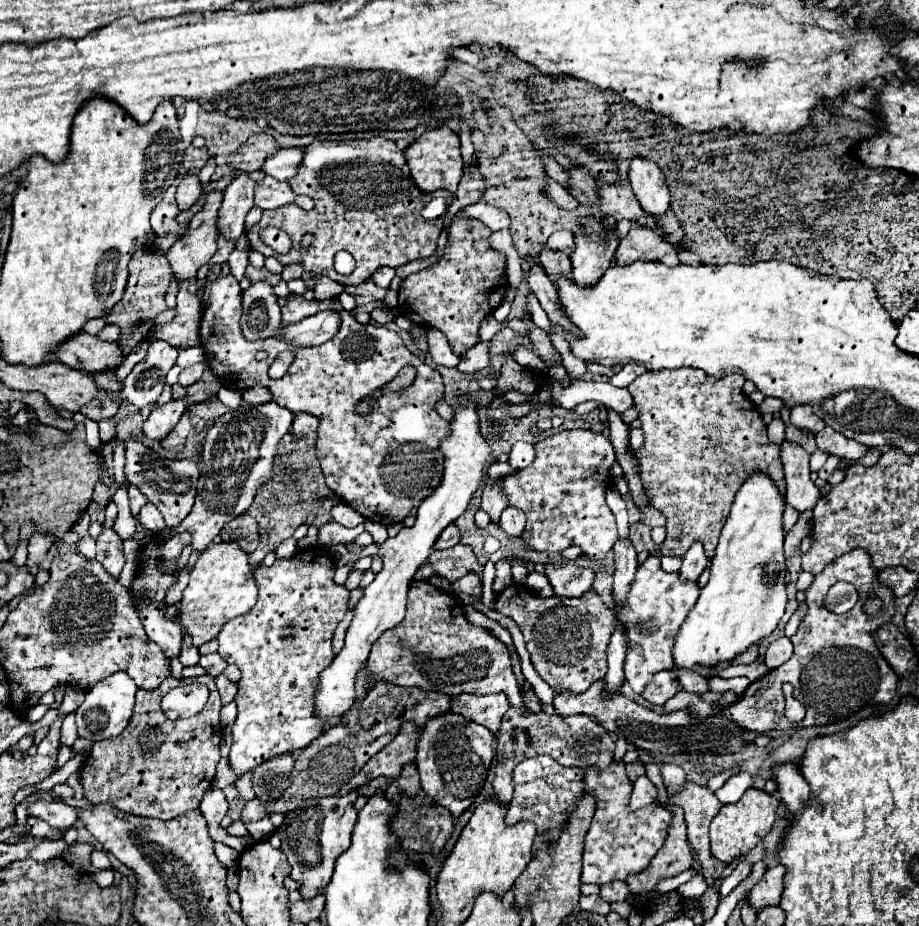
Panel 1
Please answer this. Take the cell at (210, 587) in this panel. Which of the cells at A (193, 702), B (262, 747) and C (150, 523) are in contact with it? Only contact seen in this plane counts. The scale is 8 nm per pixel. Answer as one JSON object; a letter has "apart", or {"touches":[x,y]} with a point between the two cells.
{"A":"apart","B":{"touches":[250,609]},"C":"apart"}

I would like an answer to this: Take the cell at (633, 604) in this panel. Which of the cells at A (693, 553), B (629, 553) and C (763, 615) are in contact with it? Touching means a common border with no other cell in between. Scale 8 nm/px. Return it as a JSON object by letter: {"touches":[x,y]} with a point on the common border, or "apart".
{"A":{"touches":[684,579]},"B":{"touches":[630,586]},"C":{"touches":[682,624]}}

